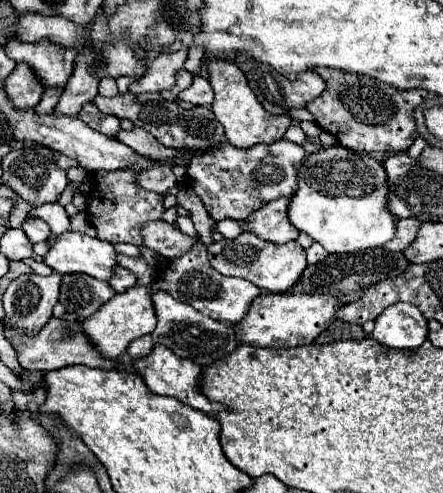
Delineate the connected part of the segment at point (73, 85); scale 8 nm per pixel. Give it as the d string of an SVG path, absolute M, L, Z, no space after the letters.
M86 53L82 57L76 57L76 67L70 77L70 81L64 87L64 93L60 95L60 101L56 105L58 115L66 117L78 117L84 103L90 103L98 95L98 79L88 73L88 65L96 61L98 53Z

